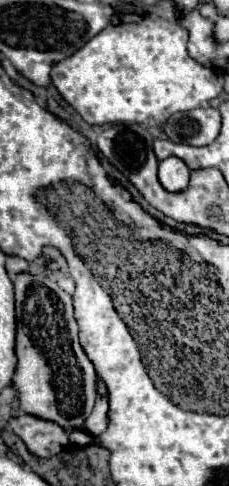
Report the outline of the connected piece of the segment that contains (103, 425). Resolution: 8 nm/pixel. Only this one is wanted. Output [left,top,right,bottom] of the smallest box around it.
[86,380,108,438]

